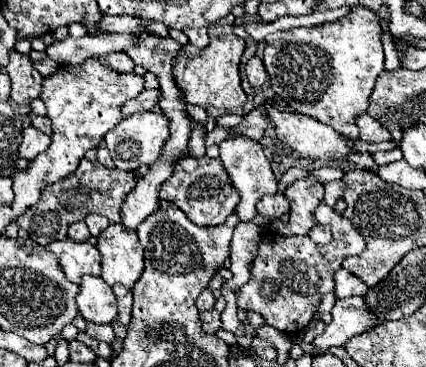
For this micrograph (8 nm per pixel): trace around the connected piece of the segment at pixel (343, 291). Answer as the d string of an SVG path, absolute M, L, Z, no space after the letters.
M339 269L335 273L335 293L337 293L339 299L353 297L353 295L359 295L361 297L361 293L365 293L365 291L367 291L367 285L359 277L351 275L345 269Z

